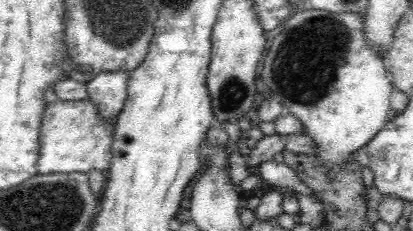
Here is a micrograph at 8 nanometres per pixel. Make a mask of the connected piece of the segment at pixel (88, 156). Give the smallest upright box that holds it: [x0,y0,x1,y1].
[33,99,112,175]

